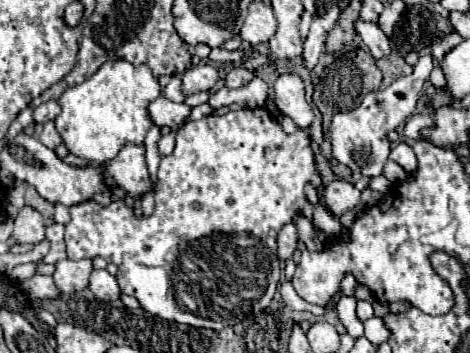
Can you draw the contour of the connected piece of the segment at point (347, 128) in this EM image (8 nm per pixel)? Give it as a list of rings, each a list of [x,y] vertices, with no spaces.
[[[422,55],[418,63],[414,65],[414,71],[410,77],[400,77],[386,89],[368,93],[362,99],[362,105],[354,111],[336,113],[330,123],[330,143],[332,143],[332,155],[346,167],[352,169],[354,175],[374,179],[384,173],[384,165],[390,155],[390,143],[386,139],[386,133],[390,129],[396,129],[400,123],[404,123],[416,109],[418,95],[422,93],[422,85],[428,81],[432,71],[432,55]]]

